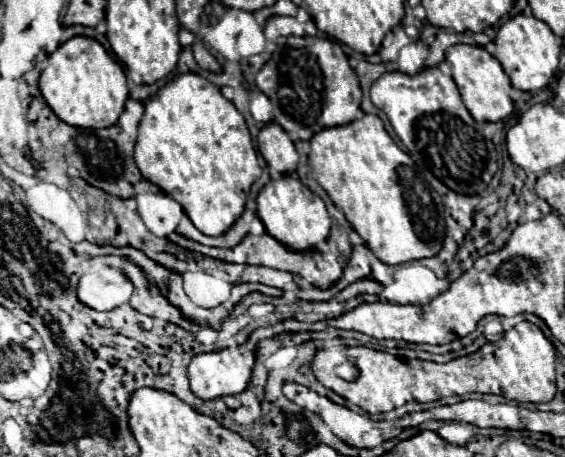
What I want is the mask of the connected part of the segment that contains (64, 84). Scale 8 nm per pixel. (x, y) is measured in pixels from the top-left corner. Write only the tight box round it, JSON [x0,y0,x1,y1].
[40,36,128,128]

